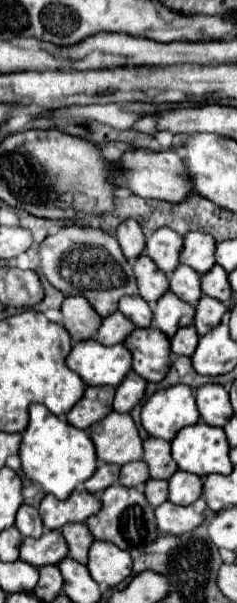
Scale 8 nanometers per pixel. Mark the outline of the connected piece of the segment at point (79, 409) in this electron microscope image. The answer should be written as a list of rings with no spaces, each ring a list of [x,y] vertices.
[[[94,386],[86,388],[84,396],[74,404],[74,408],[66,414],[66,420],[86,430],[94,422],[102,420],[108,412],[112,412],[112,400],[114,400],[114,386]]]

